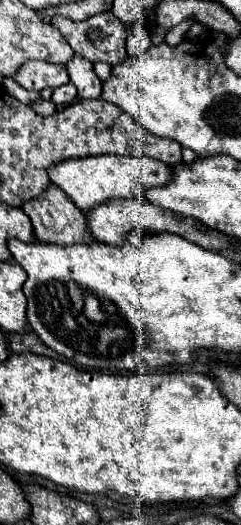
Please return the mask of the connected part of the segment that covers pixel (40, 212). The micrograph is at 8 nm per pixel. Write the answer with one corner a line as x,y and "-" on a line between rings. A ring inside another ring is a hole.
51,185
41,197
29,201
23,205
23,211
31,217
33,233
37,241
41,243
53,243
53,245
77,245
77,243
93,243
93,235
87,225
87,217
83,211
75,207
75,203
69,199
67,193
63,193
59,187

